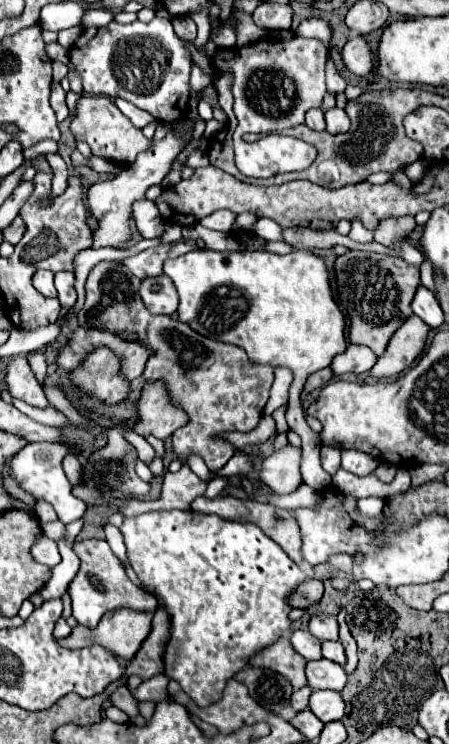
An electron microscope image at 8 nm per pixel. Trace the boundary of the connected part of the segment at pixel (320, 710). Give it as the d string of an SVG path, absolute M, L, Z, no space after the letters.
M314 691L308 707L324 723L340 721L344 717L344 701L338 691Z

